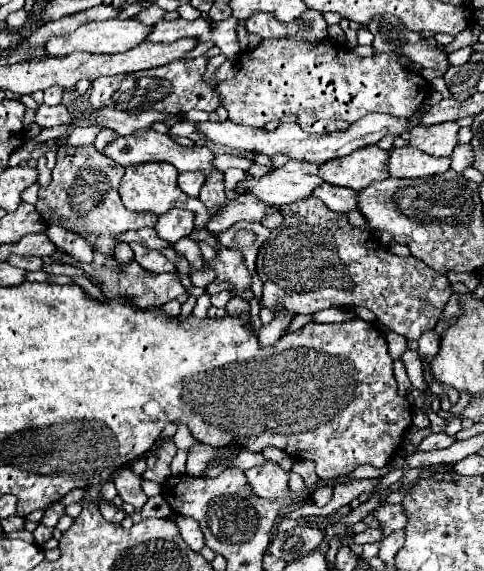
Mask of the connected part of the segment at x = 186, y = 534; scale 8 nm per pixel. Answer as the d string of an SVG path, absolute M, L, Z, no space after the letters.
M177 514L177 516L175 516L175 524L177 524L179 532L181 532L181 538L183 538L195 552L199 552L199 550L205 546L205 538L201 536L201 528L197 528L197 522L195 522L193 518Z

